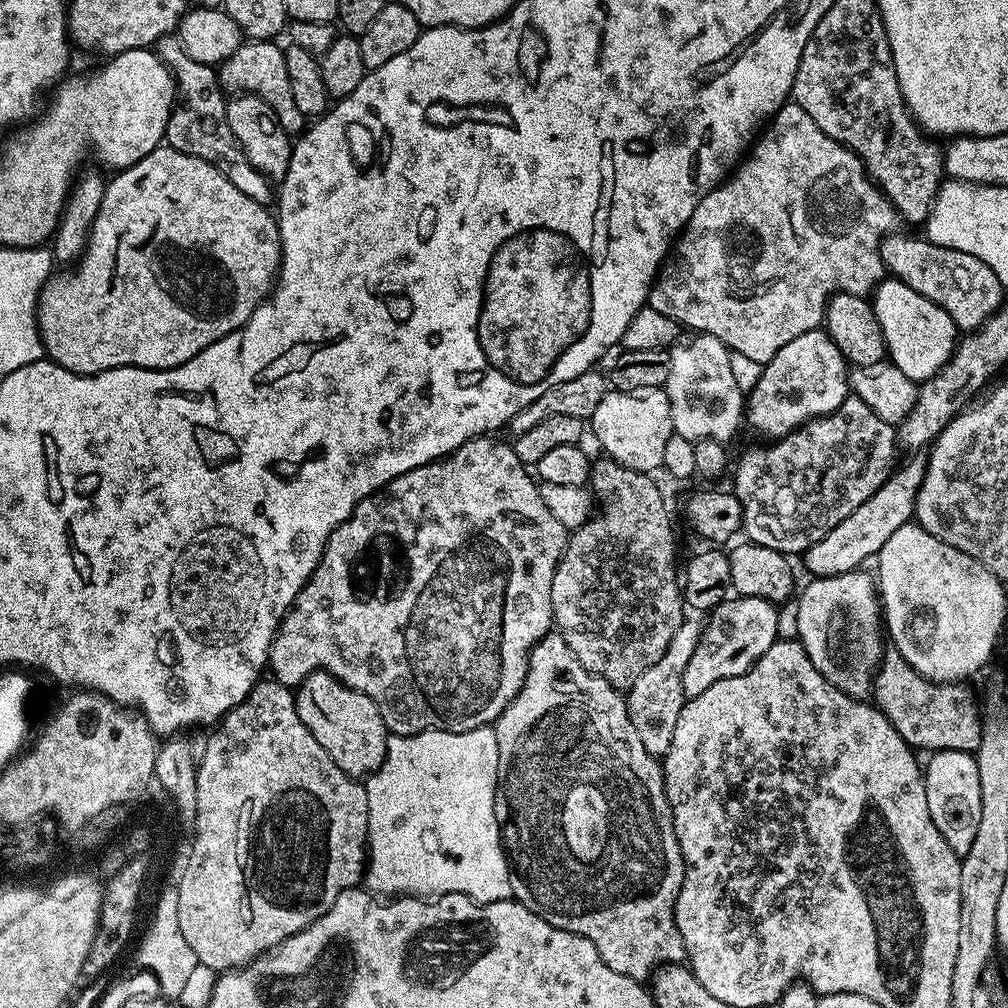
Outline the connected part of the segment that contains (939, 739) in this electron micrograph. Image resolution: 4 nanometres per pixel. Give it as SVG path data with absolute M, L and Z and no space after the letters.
M888 650L876 669L871 695L880 713L898 730L909 748L928 748L932 752L962 750L975 754L982 738L982 708L978 696L968 686L964 682L935 684L911 668L902 654Z

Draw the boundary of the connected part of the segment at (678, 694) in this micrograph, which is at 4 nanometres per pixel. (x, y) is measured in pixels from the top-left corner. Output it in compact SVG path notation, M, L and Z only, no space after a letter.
M685 618L678 626L678 630L674 630L674 638L670 638L670 646L666 646L666 654L662 654L662 658L658 658L658 662L654 662L654 666L650 666L650 670L646 670L646 674L642 674L642 678L638 678L638 682L634 682L634 686L627 689L630 722L634 722L634 730L638 730L638 738L642 738L642 746L646 746L646 750L650 750L650 754L654 757L662 758L670 750L670 741L674 738L674 726L678 726L678 714L682 714L682 706L686 699L682 690L682 674L686 674L686 662L690 662L694 654L694 646L698 646L701 631L701 621Z

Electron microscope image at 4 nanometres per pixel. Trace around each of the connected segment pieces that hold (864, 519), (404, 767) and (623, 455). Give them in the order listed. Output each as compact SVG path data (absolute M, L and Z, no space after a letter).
M912 454L908 462L893 471L888 477L888 481L875 492L854 514L842 518L826 538L814 542L802 553L802 560L806 567L812 571L813 577L837 576L847 572L855 572L868 559L879 557L882 546L886 546L886 541L890 539L890 534L898 530L898 526L909 523L913 519L916 510L916 495L922 486L922 478L926 474L928 465L927 455Z
M495 727L465 732L430 730L409 736L389 735L382 766L363 781L368 803L366 852L370 857L363 883L368 891L384 898L462 894L480 904L513 899L512 870L500 840L500 823L496 817L497 778Z
M647 388L633 392L605 391L602 402L590 417L590 432L596 435L598 443L604 447L603 455L616 460L630 470L649 474L662 465L662 453L666 442L674 435L670 418L670 398L663 388Z

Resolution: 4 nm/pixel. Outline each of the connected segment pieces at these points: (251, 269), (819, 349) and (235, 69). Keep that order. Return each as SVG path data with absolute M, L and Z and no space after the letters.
M161 146L150 150L150 154L134 162L134 166L119 169L113 176L116 177L105 183L102 206L98 208L98 218L94 220L84 255L71 270L60 270L48 277L36 307L36 325L40 328L40 341L44 344L47 359L66 370L77 372L79 376L93 376L111 368L180 367L206 350L206 346L241 328L258 305L269 299L280 275L280 225L277 217L273 213L271 216L265 205L254 202L254 198L246 198L246 194L242 194L242 190L238 190L238 186L234 186L234 182L230 182L230 178L222 175L210 162L194 158L194 154L182 154L182 150Z
M815 328L806 334L798 334L794 342L786 342L786 346L761 367L758 382L746 396L746 424L768 436L764 438L779 438L817 416L838 410L849 394L848 361L838 346L834 346L828 333Z
M253 40L240 45L240 49L226 61L219 73L221 85L225 89L236 88L248 94L258 94L268 100L275 108L282 126L288 131L289 137L296 138L305 131L306 117L298 106L294 106L294 94L290 90L290 77L286 74L286 58L284 48L276 42Z

